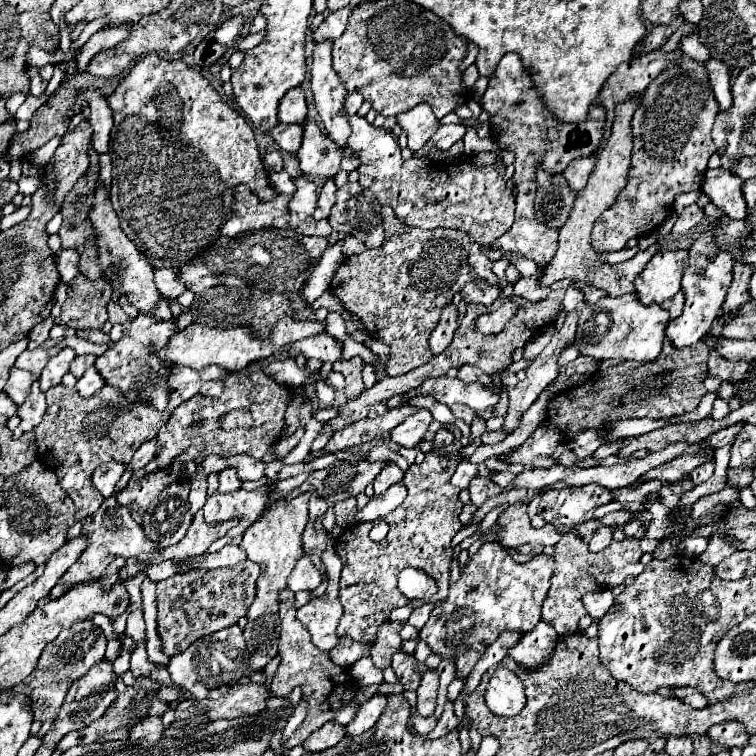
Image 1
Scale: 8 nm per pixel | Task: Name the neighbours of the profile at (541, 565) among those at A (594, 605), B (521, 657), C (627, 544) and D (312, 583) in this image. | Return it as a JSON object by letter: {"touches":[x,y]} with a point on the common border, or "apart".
{"A":"apart","B":{"touches":[533,628]},"C":{"touches":[549,587]},"D":"apart"}

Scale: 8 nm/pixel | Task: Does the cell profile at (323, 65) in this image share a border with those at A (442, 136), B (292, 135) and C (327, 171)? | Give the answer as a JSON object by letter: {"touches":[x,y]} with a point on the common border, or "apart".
{"A":"apart","B":"apart","C":{"touches":[332,139]}}

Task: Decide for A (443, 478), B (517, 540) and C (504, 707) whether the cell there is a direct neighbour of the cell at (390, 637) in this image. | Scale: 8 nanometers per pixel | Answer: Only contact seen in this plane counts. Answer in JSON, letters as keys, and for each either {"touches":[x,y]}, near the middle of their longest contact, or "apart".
{"A":{"touches":[377,629]},"B":"apart","C":"apart"}

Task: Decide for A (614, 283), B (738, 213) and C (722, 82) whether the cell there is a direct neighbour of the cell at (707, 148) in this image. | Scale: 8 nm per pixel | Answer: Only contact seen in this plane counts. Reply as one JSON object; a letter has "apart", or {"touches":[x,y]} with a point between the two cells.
{"A":{"touches":[626,178]},"B":{"touches":[703,178]},"C":{"touches":[710,87]}}

